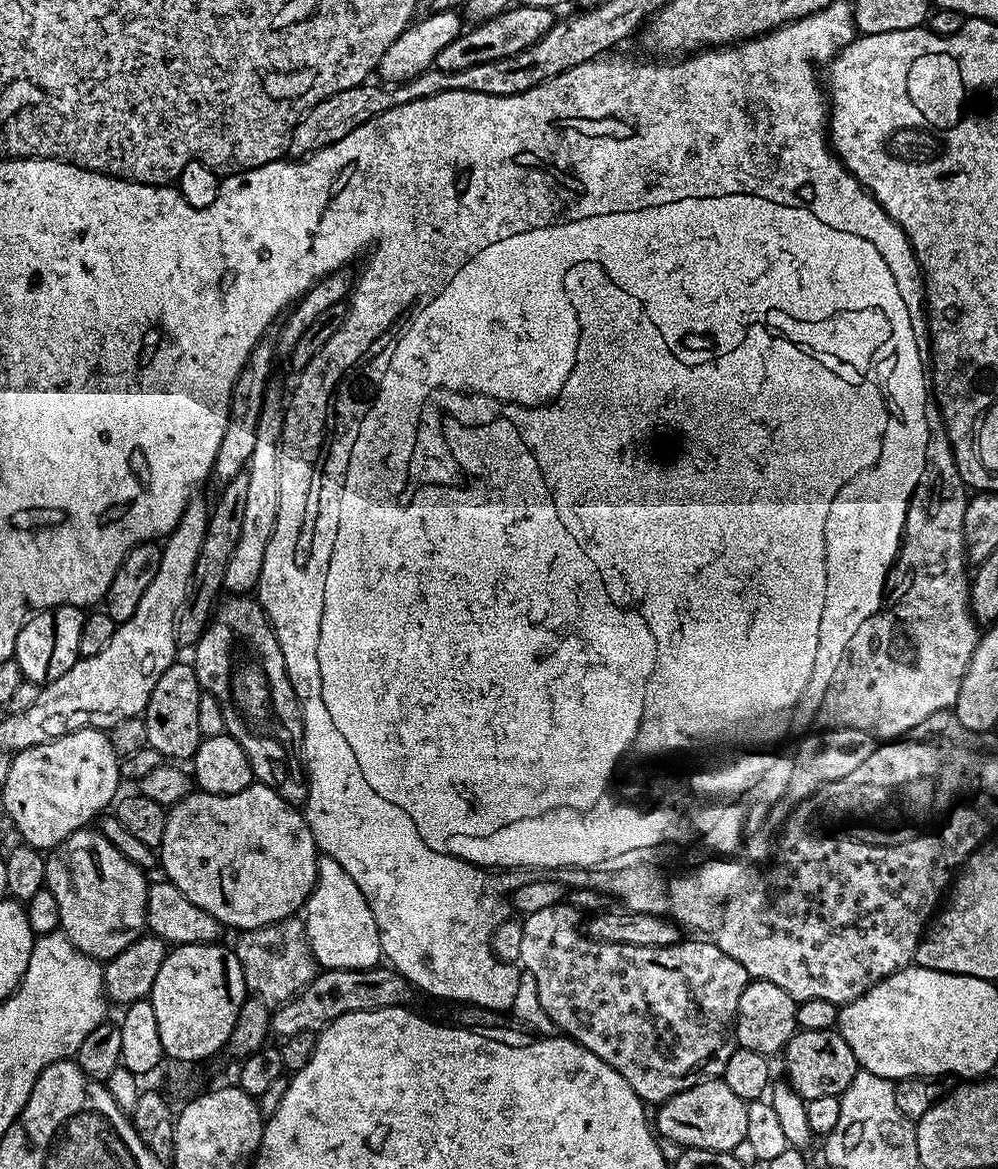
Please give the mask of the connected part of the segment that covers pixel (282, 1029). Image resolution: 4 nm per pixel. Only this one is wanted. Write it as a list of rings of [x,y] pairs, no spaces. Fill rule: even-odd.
[[[390,966],[370,969],[334,968],[317,973],[315,979],[271,1015],[270,1028],[277,1037],[293,1036],[300,1032],[320,1033],[342,1014],[365,1012],[370,1009],[405,1005],[414,990],[397,970]]]

